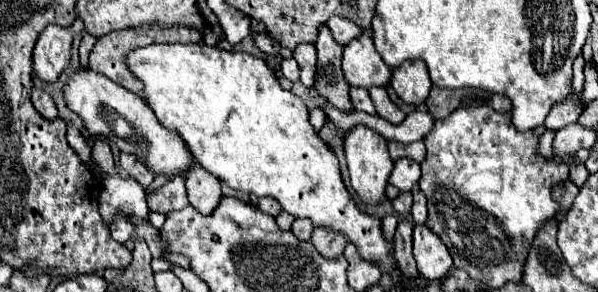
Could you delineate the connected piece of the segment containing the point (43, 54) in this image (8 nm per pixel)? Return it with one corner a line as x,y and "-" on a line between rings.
78,18
78,22
74,22
70,28
60,28
60,26
48,26
42,34
40,34
40,38
38,38
38,42
36,42
36,46
34,46
34,56
32,56
32,60
34,60
34,76
36,78
40,78
42,82
56,82
58,78
60,78
60,74
68,68
68,64
70,64
70,48
72,48
72,36
74,36
74,32
80,32
80,30
84,30
84,24
80,22
80,18

